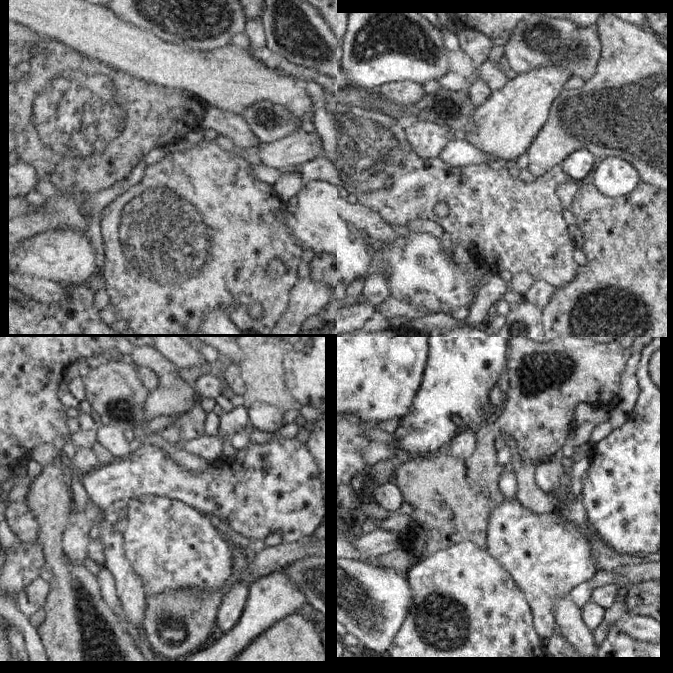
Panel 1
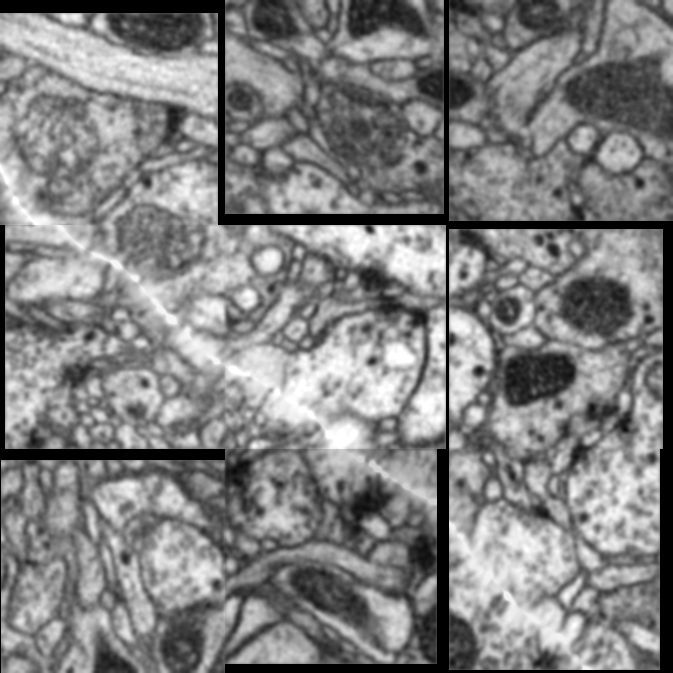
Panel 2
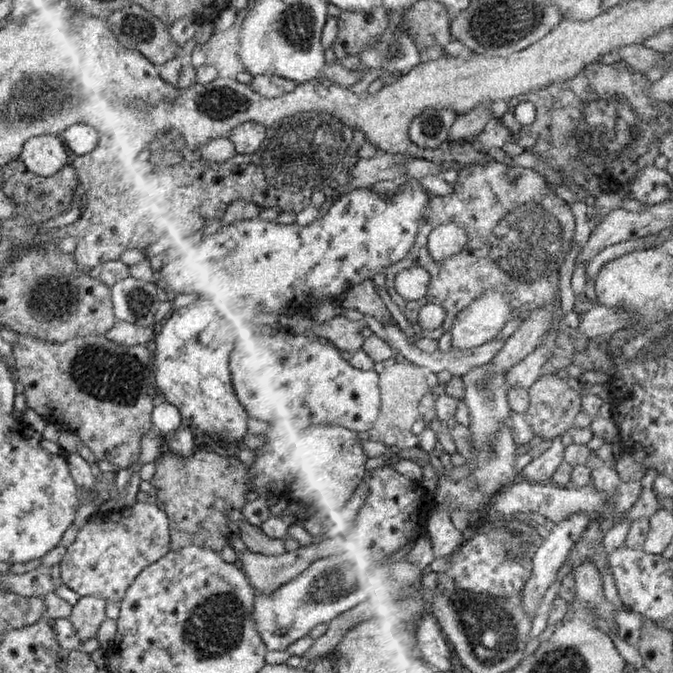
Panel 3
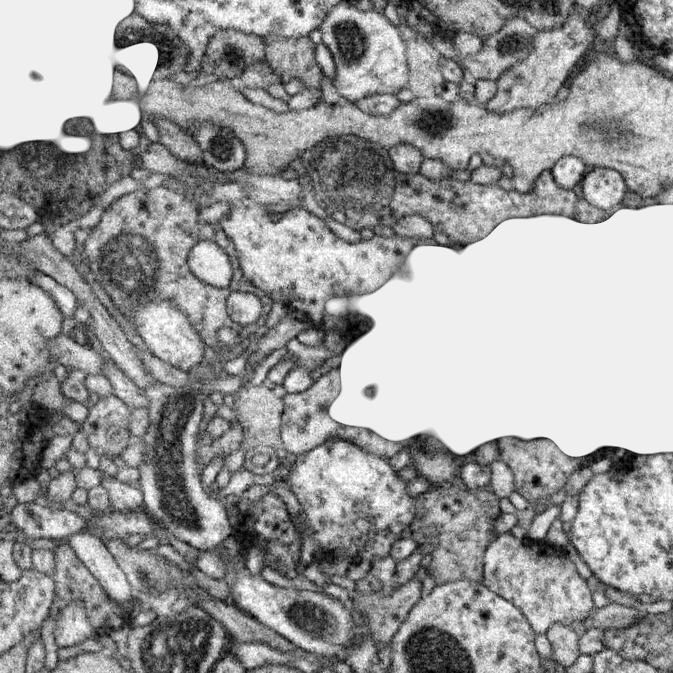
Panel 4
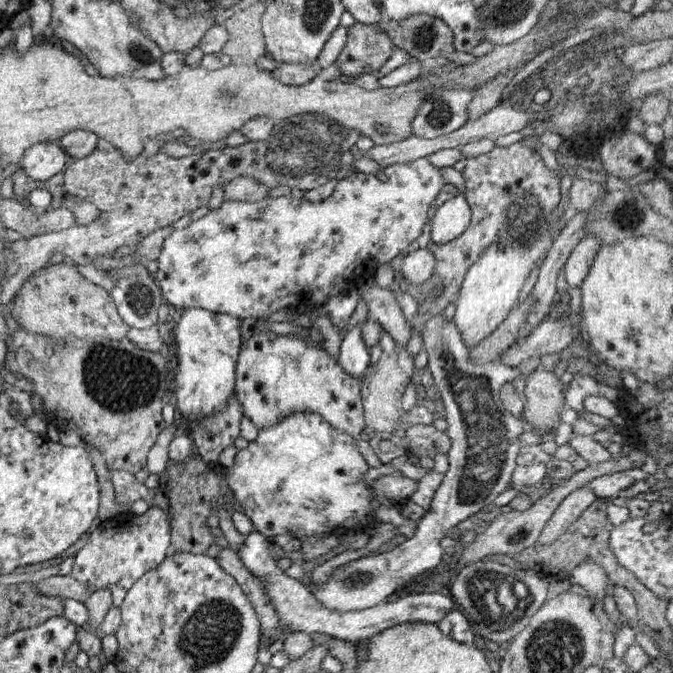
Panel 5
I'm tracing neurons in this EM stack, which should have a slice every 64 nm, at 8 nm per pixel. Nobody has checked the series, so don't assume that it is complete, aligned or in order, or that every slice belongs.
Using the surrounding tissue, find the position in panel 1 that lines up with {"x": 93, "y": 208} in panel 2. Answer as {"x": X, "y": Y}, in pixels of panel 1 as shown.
{"x": 108, "y": 185}

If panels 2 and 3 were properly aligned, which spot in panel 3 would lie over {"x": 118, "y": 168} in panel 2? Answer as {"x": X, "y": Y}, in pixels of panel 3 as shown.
{"x": 549, "y": 159}

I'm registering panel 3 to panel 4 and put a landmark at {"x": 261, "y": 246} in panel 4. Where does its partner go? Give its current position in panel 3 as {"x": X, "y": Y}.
{"x": 394, "y": 223}

